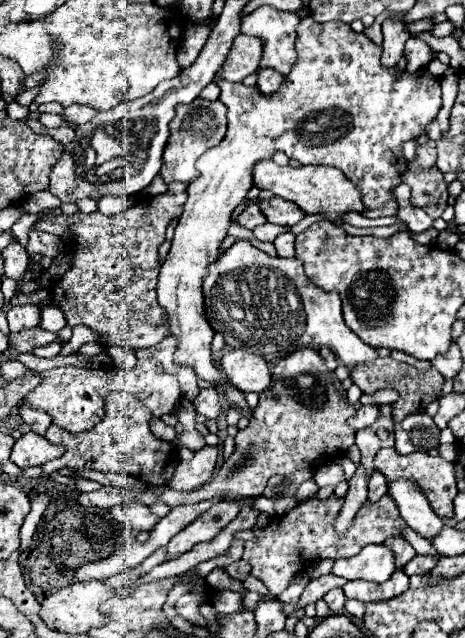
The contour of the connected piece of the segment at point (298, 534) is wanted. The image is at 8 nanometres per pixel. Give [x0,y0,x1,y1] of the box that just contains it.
[242,494,406,596]

